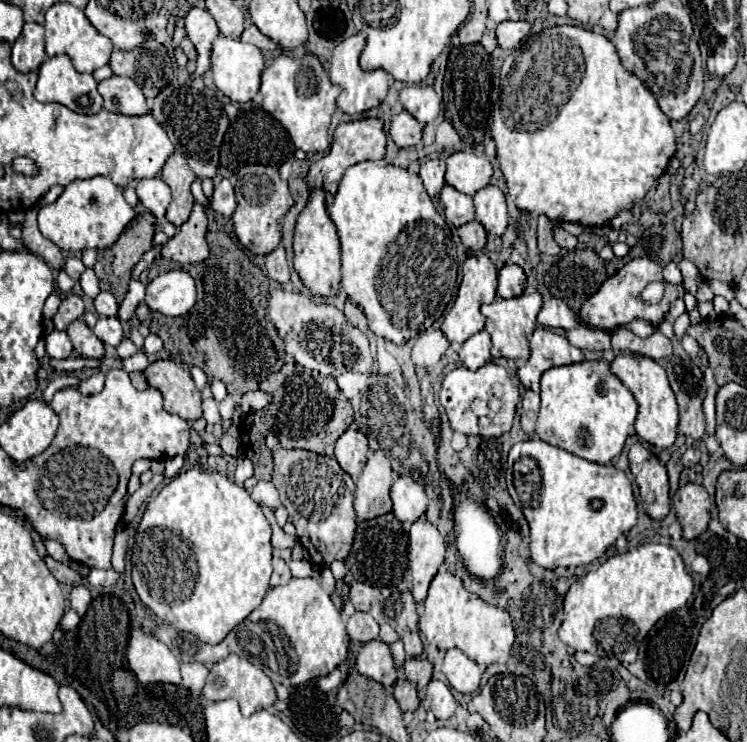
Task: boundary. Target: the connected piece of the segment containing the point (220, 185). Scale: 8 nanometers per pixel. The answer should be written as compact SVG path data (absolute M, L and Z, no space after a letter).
M220 179L214 185L214 195L212 195L212 209L220 213L222 217L232 217L236 209L236 197L234 187L228 179Z

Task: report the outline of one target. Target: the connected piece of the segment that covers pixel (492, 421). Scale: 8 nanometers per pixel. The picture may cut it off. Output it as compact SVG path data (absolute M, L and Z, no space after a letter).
M486 363L476 371L458 367L444 377L440 389L440 403L446 409L452 429L464 435L480 435L486 439L510 431L518 401L520 393L510 381L508 371L496 363Z

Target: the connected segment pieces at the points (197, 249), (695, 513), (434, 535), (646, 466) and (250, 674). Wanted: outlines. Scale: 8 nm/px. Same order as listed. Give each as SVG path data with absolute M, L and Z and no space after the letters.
M200 203L194 205L188 221L178 229L178 233L162 247L162 257L172 259L176 263L200 263L208 257L206 243L206 213Z
M686 483L680 487L674 495L674 509L678 515L678 521L684 529L684 539L694 539L702 535L710 521L710 495L702 485Z
M424 517L412 523L409 534L408 571L411 574L411 593L416 603L424 601L426 591L438 567L444 561L444 537Z
M634 443L630 447L628 461L630 471L640 487L640 497L644 501L646 513L652 519L664 519L670 511L670 487L666 467L642 443Z
M234 653L228 655L224 661L218 661L218 663L212 665L210 675L206 679L204 695L210 701L222 701L222 699L234 697L240 703L242 715L246 715L246 717L260 711L260 709L272 707L274 701L276 701L276 691L274 691L274 685L270 681L270 677L262 669L254 667L248 659L242 659L242 657L234 655Z

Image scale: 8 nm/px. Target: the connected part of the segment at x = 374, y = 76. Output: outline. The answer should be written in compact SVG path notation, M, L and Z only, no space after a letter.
M356 33L356 35L344 39L340 45L336 45L336 49L332 53L332 59L330 59L330 81L334 85L342 87L336 103L348 115L358 115L358 113L364 113L372 107L378 107L386 99L386 93L388 93L388 73L386 71L382 71L382 69L362 71L360 69L358 57L360 57L364 45L366 45L364 35Z

